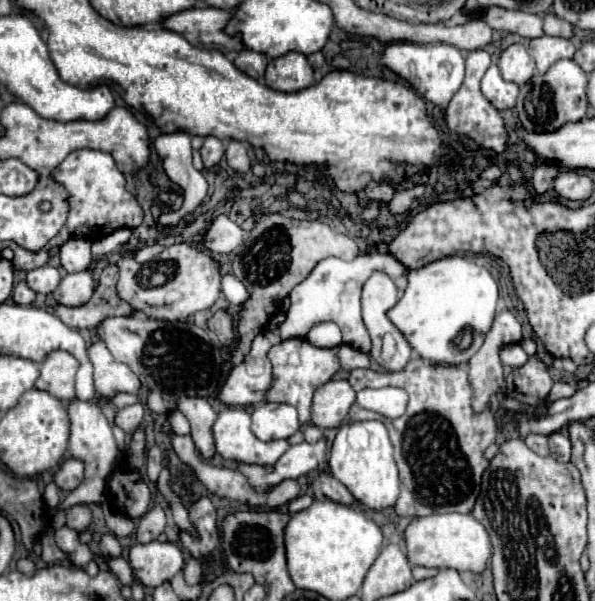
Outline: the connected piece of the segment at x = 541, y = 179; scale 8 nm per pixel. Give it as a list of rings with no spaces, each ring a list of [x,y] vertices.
[[[542,163],[542,167],[536,167],[534,169],[534,183],[532,183],[532,189],[536,195],[542,195],[550,189],[554,177],[558,175],[558,165],[552,165],[552,163]]]

